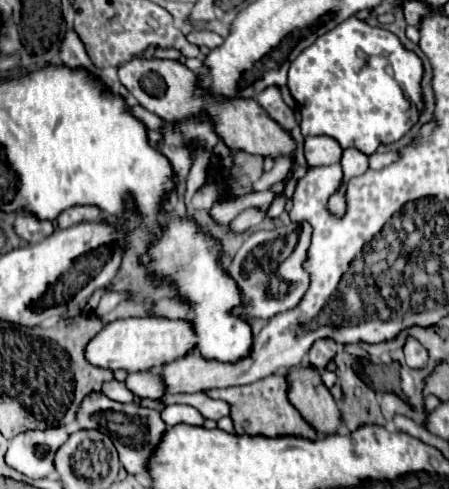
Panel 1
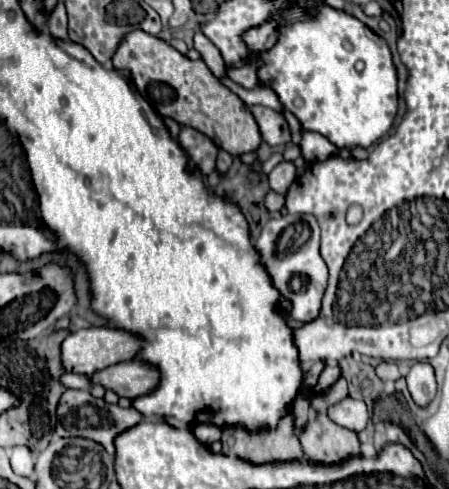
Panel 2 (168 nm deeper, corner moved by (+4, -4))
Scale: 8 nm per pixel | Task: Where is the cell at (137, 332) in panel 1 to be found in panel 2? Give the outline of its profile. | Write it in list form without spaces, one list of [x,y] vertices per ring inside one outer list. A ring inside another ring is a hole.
[[[88,327],[64,339],[62,363],[66,371],[92,375],[92,371],[100,371],[100,367],[110,367],[112,363],[136,359],[136,355],[140,355],[140,347],[144,347],[144,339],[140,339],[140,335],[132,335],[118,327]]]

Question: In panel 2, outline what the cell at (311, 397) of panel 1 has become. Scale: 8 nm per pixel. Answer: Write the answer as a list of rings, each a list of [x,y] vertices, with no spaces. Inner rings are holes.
[[[316,413],[300,431],[304,455],[316,463],[340,463],[350,455],[360,455],[360,441],[354,431],[336,425],[326,413]]]

